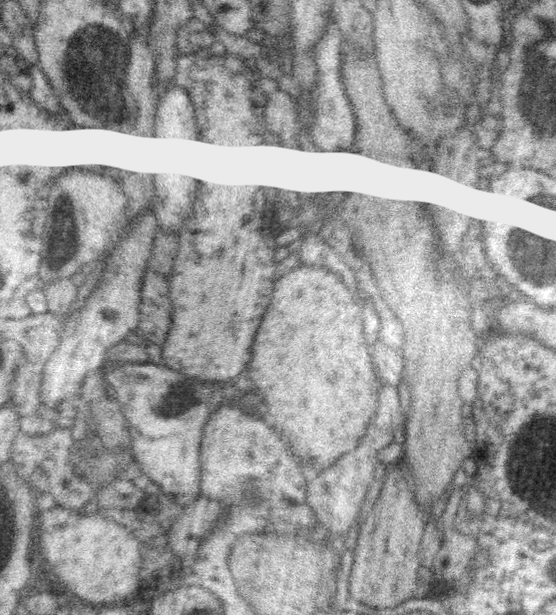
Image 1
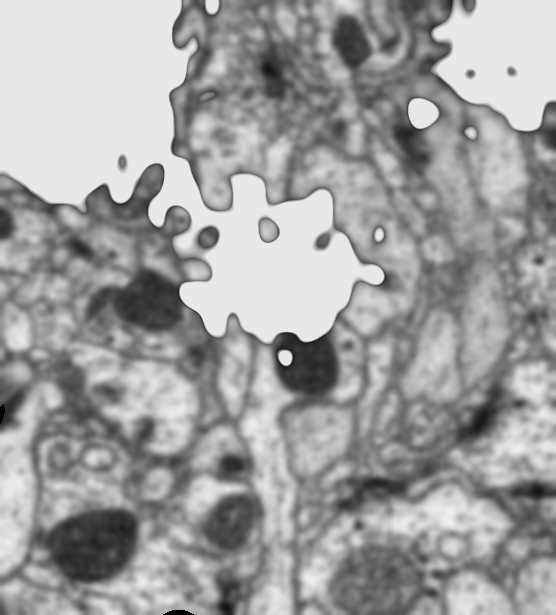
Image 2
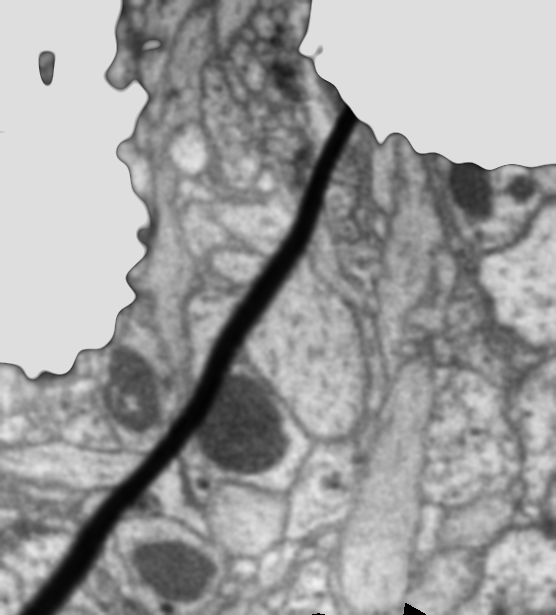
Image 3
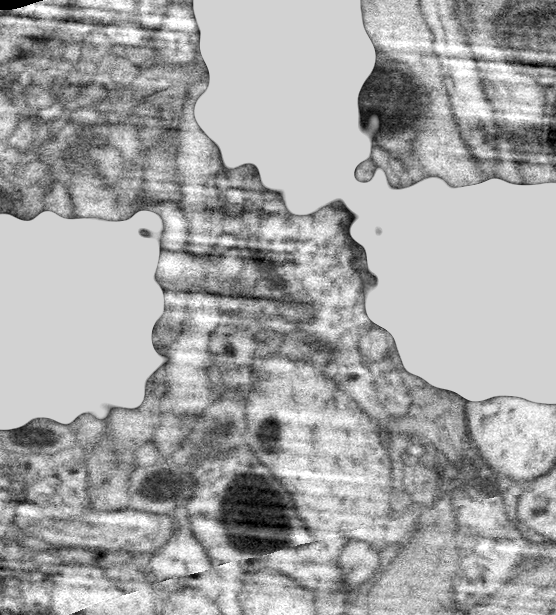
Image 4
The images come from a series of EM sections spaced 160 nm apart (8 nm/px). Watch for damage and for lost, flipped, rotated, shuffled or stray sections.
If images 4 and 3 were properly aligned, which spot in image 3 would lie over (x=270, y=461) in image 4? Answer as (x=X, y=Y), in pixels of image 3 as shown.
(x=252, y=373)

